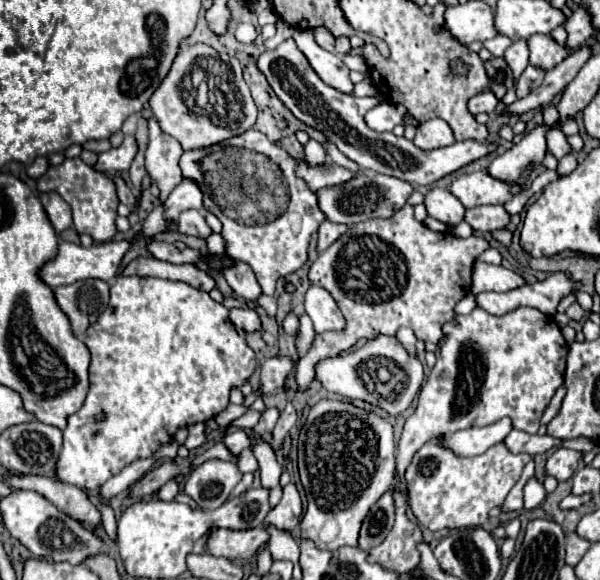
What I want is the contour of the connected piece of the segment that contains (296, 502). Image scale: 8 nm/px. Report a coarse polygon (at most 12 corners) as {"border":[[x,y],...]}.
{"border":[[296,485],[284,487],[282,501],[266,515],[270,523],[292,531],[302,517]]}

